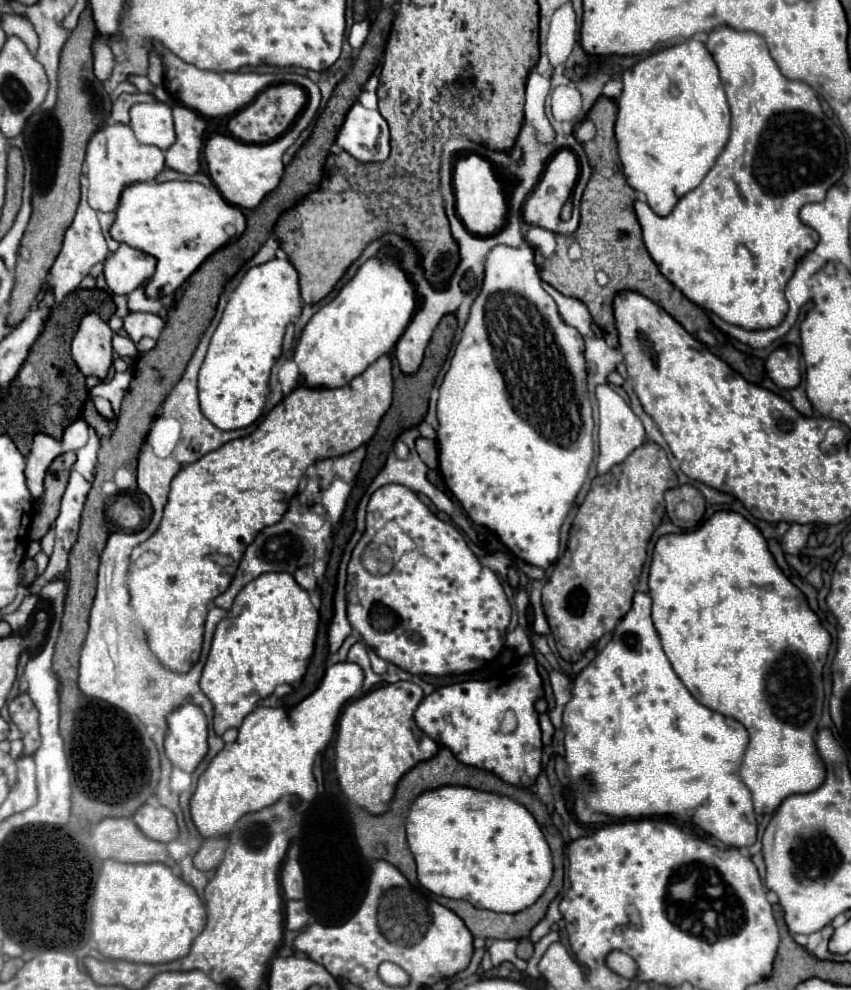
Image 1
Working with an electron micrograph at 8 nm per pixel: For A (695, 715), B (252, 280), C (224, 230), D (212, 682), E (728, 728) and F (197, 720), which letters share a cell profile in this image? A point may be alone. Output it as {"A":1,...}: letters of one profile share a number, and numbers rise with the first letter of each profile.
{"A":1,"B":2,"C":3,"D":4,"E":1,"F":5}

